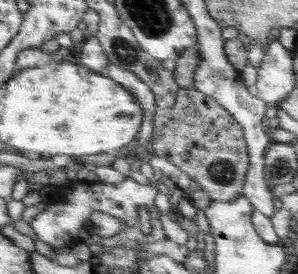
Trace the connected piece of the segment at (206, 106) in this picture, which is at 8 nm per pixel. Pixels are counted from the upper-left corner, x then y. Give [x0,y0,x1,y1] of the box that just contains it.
[147,87,251,201]

